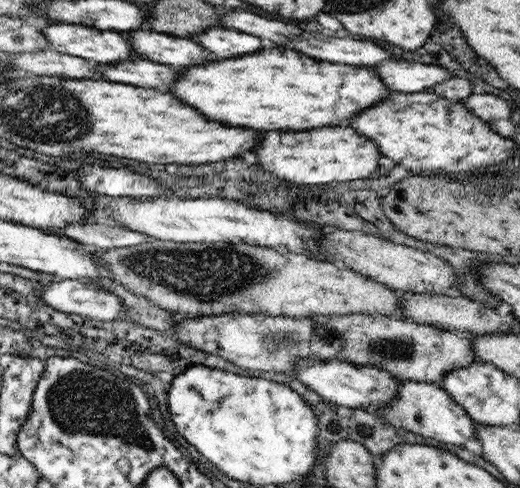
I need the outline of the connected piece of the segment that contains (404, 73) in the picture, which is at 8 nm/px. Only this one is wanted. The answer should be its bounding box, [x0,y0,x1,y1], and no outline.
[374,58,453,93]

